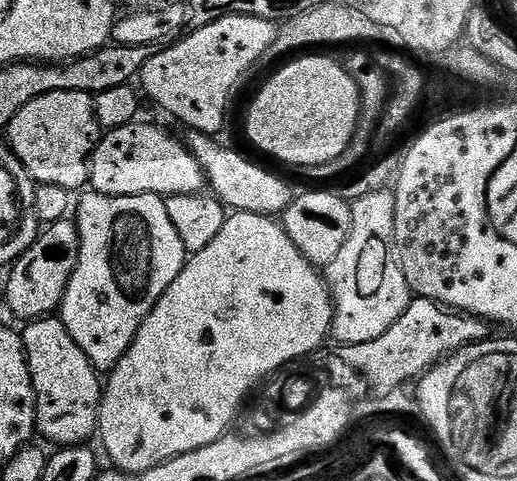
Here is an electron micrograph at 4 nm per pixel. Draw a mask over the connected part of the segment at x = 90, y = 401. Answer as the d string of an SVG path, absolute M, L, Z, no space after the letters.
M60 318L32 320L21 329L26 361L34 387L36 414L34 426L39 437L51 440L54 446L82 446L98 427L98 405L104 391L99 369L76 346L72 334Z

